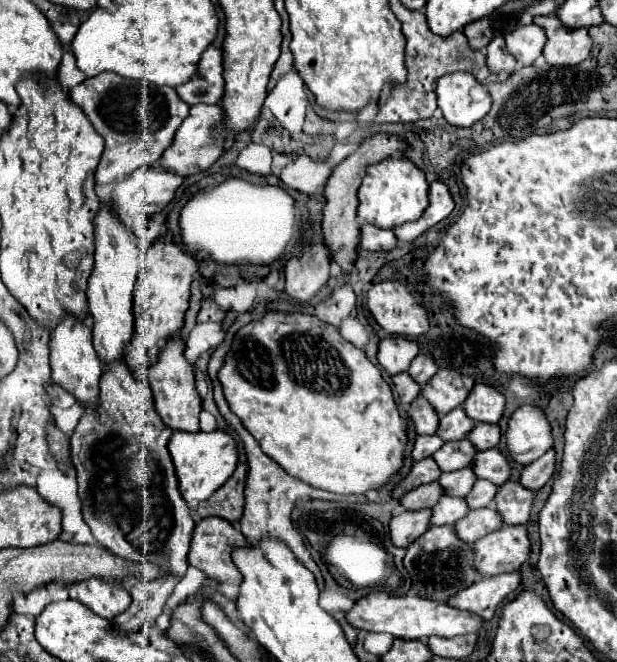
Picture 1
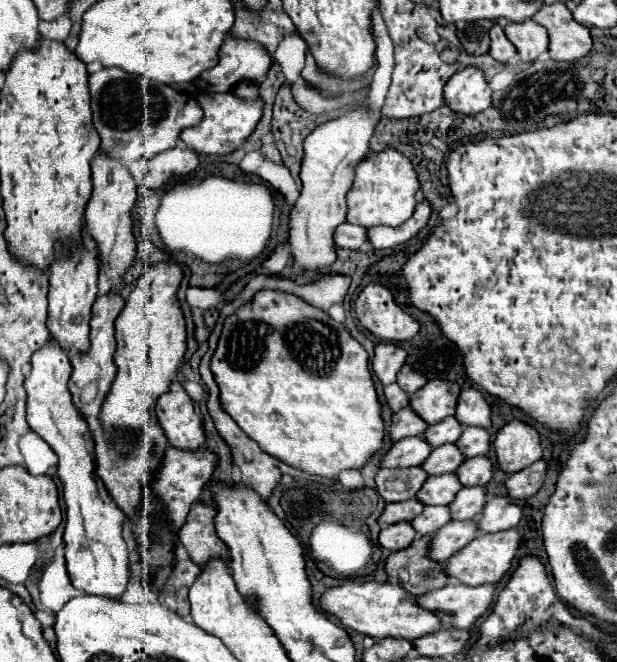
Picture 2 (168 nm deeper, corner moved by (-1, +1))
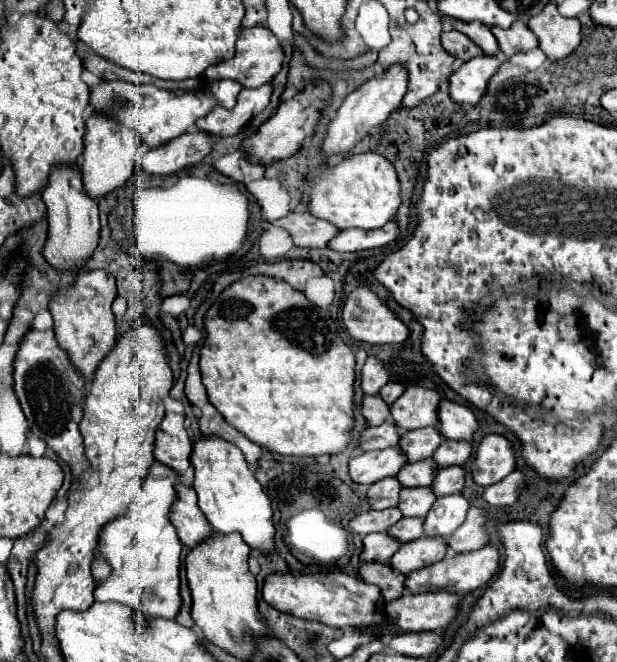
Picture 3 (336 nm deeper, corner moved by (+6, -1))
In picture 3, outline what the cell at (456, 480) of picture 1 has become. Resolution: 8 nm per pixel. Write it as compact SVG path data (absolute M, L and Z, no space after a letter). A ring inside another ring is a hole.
M413 487L413 489L401 489L399 499L399 511L403 517L425 517L433 503L437 501L433 487Z

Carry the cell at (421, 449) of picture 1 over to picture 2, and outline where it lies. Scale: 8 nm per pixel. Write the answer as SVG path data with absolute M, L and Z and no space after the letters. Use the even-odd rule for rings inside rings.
M406 437L396 441L388 453L382 455L380 467L414 467L422 465L430 455L432 447L424 441L424 437Z

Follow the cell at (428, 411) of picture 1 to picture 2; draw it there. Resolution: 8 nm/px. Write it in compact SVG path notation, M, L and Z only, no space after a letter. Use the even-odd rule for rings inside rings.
M404 407L392 415L392 425L390 425L388 435L392 441L398 441L404 437L422 435L426 427L428 427L428 423L424 423L424 419L420 419L410 407Z

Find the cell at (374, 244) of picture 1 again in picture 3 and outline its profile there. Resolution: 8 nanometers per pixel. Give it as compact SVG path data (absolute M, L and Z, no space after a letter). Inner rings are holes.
M297 211L285 219L279 219L277 225L291 233L297 247L327 247L329 241L339 233L339 229L329 221L313 215L297 215Z

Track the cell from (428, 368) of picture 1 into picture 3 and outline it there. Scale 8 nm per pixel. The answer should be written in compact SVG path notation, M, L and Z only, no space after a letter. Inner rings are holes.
M391 381L391 383L387 383L381 391L379 391L379 395L387 401L387 403L395 403L399 397L401 397L401 393L405 391L405 387L401 385L401 383L395 383L395 381Z

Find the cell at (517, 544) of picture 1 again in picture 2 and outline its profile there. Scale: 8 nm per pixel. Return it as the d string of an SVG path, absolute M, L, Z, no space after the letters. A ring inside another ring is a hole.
M508 529L504 533L482 533L446 561L444 573L472 587L486 585L486 583L498 583L512 567L512 559L518 551L518 543L520 543L520 535L516 529Z

